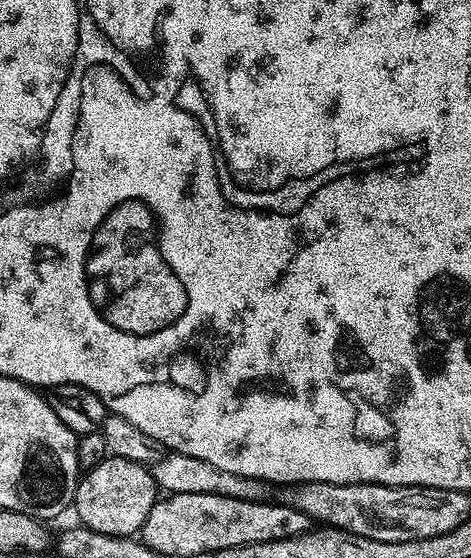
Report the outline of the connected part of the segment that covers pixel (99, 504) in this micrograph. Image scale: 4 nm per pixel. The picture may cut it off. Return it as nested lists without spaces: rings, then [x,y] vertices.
[[[108,455],[106,460],[82,473],[73,512],[79,515],[78,523],[89,530],[134,537],[142,529],[145,518],[149,518],[149,510],[153,510],[156,499],[157,485],[150,467]]]

